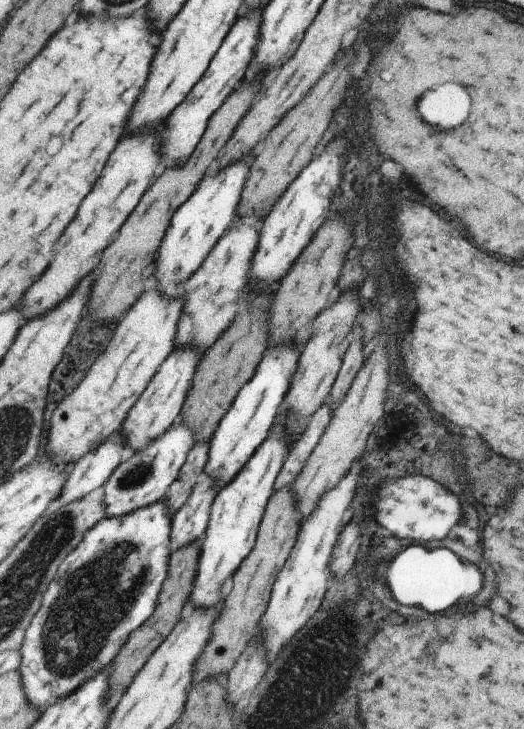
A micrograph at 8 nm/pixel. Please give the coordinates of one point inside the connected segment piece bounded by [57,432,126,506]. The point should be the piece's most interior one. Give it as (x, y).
(92, 472)

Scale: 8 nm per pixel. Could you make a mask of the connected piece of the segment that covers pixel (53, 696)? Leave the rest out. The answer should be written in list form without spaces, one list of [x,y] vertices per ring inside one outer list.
[[[162,499],[120,517],[105,517],[85,535],[57,571],[57,578],[44,594],[44,602],[26,630],[21,663],[17,670],[23,677],[29,702],[41,712],[47,706],[72,695],[83,683],[113,664],[132,632],[153,616],[164,582],[168,579],[172,546],[172,509]]]

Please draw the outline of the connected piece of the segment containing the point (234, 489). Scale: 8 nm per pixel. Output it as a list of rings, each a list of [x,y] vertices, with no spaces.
[[[276,419],[276,424],[267,440],[257,449],[243,471],[228,484],[214,500],[208,529],[202,539],[199,570],[196,574],[195,588],[190,596],[188,612],[195,609],[211,609],[223,604],[223,588],[227,580],[233,580],[245,558],[255,548],[257,532],[269,500],[276,491],[277,477],[285,464],[289,451],[297,442],[292,438],[292,422]]]

